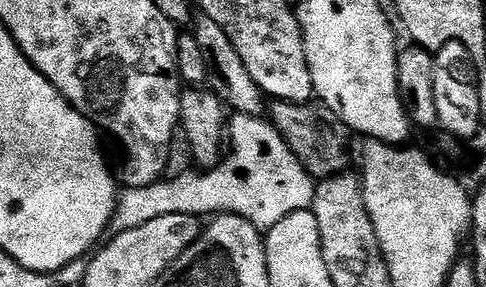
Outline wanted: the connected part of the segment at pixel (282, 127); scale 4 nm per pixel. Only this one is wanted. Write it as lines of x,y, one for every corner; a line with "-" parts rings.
273,100
268,105
267,116
294,152
295,158
315,181
320,182
329,176
339,176
350,167
351,133
327,105
320,102
296,104
286,100

